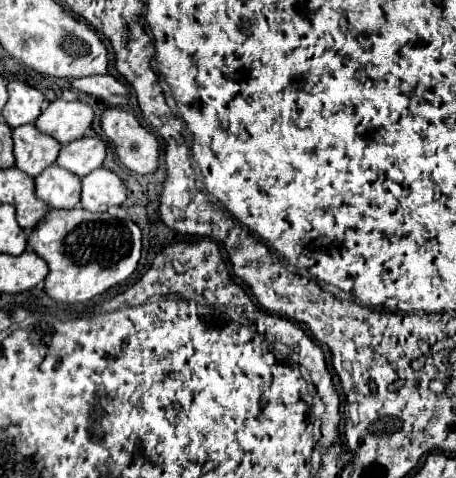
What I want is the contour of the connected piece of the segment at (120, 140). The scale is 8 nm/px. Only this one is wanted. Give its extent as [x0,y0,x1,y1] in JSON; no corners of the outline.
[102,108,160,174]

